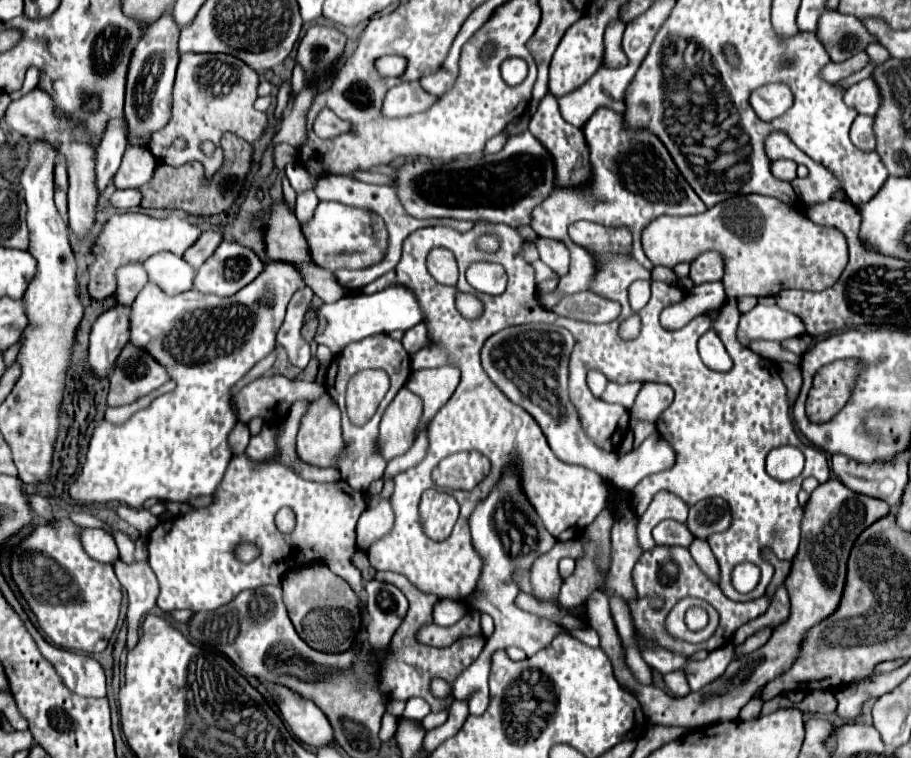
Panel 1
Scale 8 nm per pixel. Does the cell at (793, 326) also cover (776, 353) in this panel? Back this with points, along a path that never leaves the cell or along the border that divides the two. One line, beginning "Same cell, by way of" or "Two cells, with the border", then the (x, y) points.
Two cells, with the border (749, 347), (749, 343), (751, 341), (756, 340), (781, 342)

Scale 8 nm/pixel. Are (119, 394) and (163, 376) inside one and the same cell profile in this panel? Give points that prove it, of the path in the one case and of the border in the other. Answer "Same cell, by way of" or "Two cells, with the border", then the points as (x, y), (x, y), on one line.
Same cell, by way of (153, 382)

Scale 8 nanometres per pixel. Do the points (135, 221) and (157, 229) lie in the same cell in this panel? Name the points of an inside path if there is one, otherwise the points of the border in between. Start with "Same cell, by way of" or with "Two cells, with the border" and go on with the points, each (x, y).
Same cell, by way of (146, 224)

